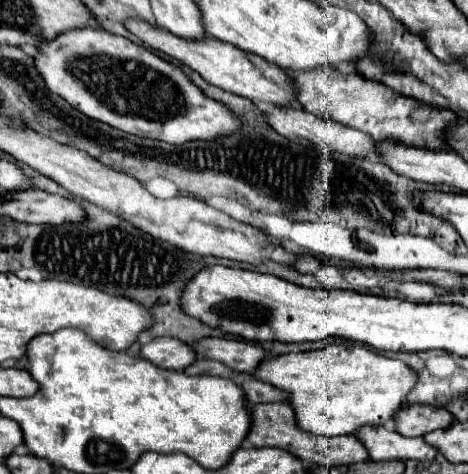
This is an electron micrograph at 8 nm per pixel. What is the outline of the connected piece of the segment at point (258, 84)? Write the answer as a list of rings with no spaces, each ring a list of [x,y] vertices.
[[[127,18],[127,30],[135,34],[143,44],[153,50],[159,50],[193,72],[201,74],[201,78],[213,86],[219,86],[227,92],[249,100],[263,100],[277,106],[289,106],[295,100],[295,86],[291,86],[289,76],[279,70],[279,66],[271,66],[271,62],[263,62],[263,58],[255,58],[255,54],[243,54],[243,50],[235,50],[235,46],[227,46],[227,42],[215,42],[215,38],[203,38],[203,42],[179,38],[159,26],[153,26],[139,18]]]

